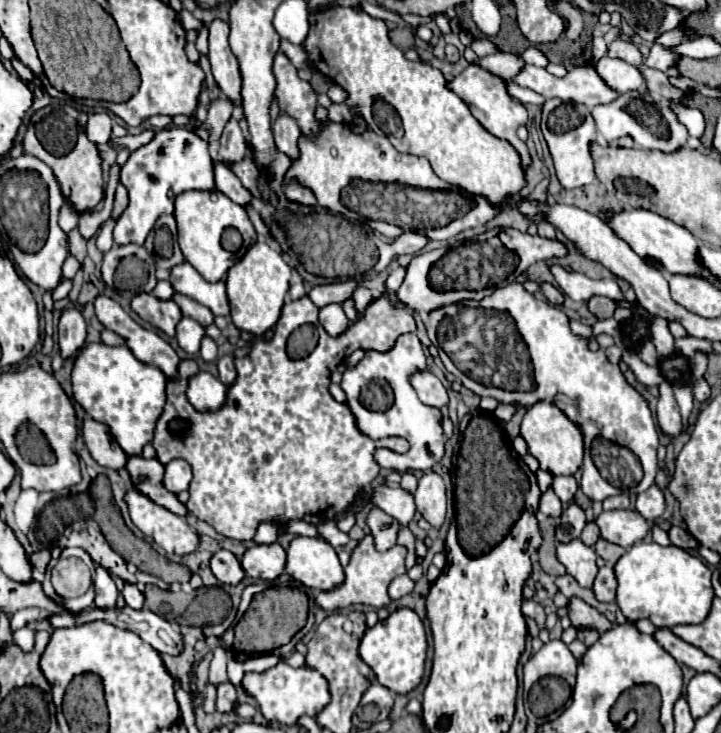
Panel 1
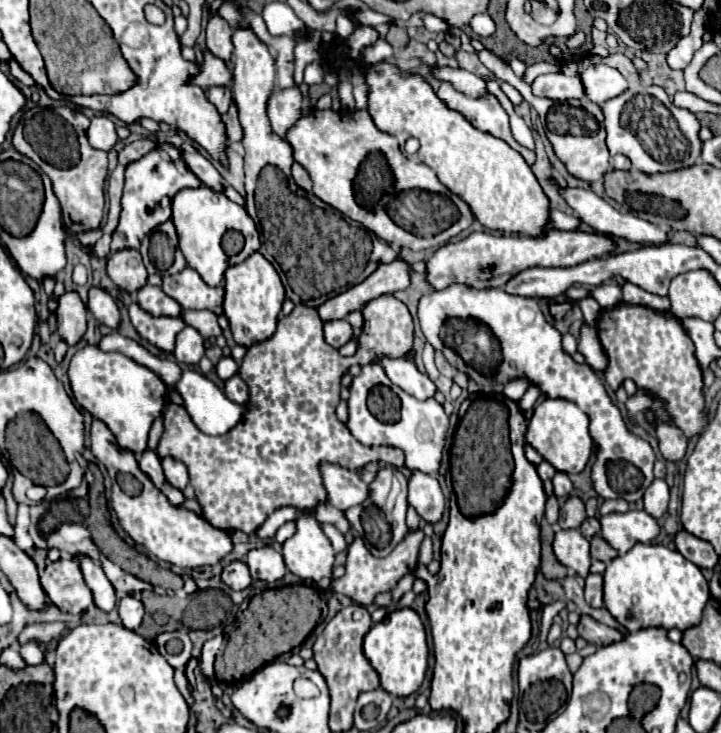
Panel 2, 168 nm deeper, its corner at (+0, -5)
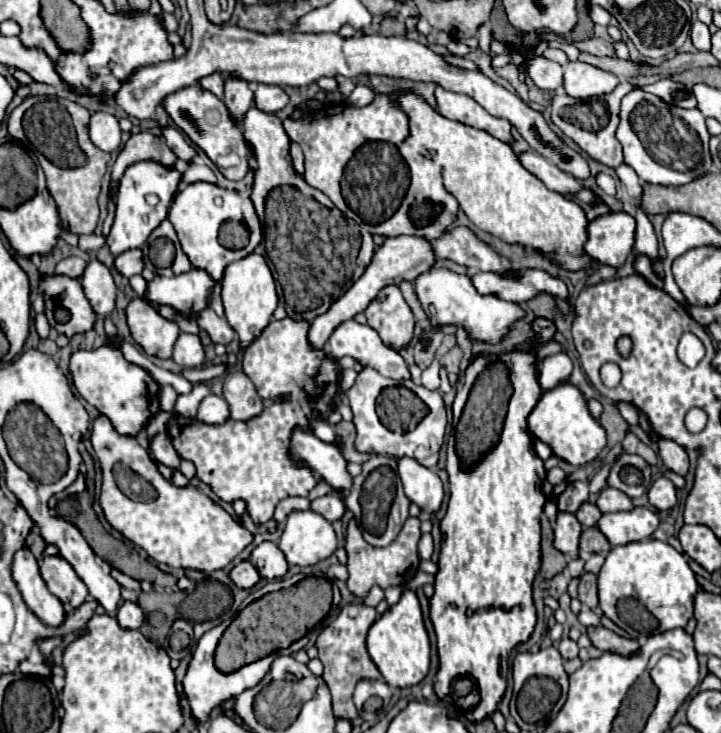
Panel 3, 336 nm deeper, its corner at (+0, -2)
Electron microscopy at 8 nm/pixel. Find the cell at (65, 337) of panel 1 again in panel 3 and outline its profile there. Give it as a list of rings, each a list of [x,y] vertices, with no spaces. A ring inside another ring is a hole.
[[[50,275],[42,281],[44,285],[44,293],[46,293],[46,315],[50,325],[58,331],[64,333],[66,337],[72,337],[76,333],[86,333],[94,327],[96,315],[92,313],[92,307],[88,303],[88,299],[84,297],[82,285],[78,283],[78,279],[66,277],[66,275]],[[62,307],[68,311],[68,321],[60,323],[56,321],[54,313],[56,309]]]

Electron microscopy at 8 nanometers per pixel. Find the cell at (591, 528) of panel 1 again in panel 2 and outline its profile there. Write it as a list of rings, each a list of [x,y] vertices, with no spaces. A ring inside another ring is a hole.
[[[586,518],[584,520],[584,524],[580,526],[580,532],[590,540],[592,536],[596,536],[598,532],[600,532],[600,522],[598,522],[598,518]]]

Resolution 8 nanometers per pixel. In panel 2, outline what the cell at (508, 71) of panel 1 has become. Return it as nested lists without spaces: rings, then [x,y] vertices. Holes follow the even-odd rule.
[[[538,62],[538,64],[528,66],[522,78],[524,78],[528,84],[532,84],[536,76],[540,76],[540,74],[548,74],[548,72],[560,72],[560,66],[558,66],[556,62]]]

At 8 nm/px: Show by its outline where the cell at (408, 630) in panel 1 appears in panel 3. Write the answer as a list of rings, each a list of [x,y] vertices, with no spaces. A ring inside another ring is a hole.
[[[406,589],[402,593],[402,599],[396,605],[388,607],[388,611],[374,621],[368,633],[368,653],[390,687],[404,689],[420,683],[428,675],[430,643],[424,629],[420,603],[414,591]]]

